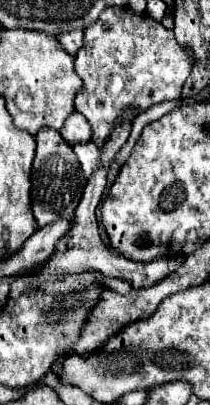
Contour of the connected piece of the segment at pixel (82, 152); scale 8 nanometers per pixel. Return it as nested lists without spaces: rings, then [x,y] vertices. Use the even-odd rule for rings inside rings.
[[[94,142],[74,144],[72,148],[74,148],[74,152],[76,152],[78,160],[80,160],[80,168],[82,168],[84,176],[90,178],[90,176],[102,166],[102,162],[100,162],[100,152],[98,152],[96,144],[94,144]]]

